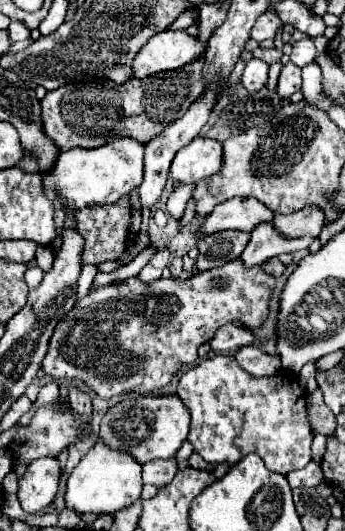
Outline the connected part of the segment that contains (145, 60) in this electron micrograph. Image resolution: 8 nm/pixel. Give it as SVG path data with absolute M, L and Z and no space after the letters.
M165 30L155 34L147 46L135 56L135 78L145 78L165 70L177 70L189 62L199 60L205 44L187 30Z

